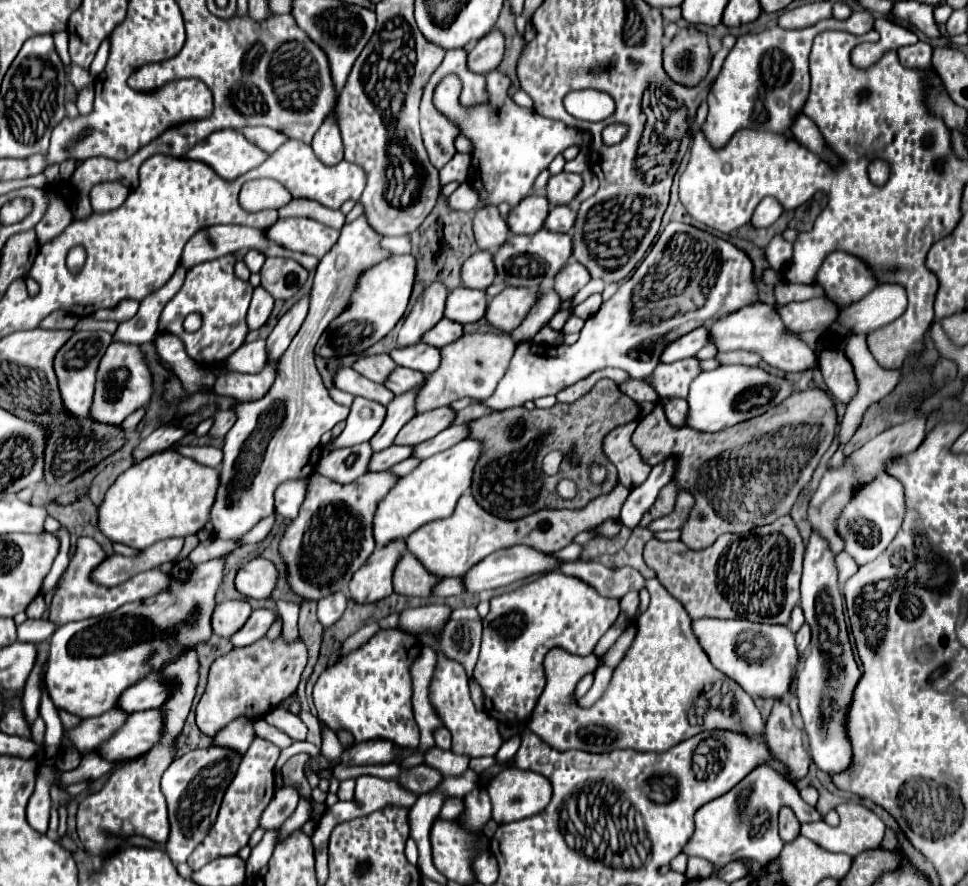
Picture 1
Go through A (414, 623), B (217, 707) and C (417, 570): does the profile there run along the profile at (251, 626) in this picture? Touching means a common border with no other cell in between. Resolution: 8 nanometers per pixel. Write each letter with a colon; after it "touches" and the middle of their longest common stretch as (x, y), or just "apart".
A: apart
B: touches (249, 644)
C: apart

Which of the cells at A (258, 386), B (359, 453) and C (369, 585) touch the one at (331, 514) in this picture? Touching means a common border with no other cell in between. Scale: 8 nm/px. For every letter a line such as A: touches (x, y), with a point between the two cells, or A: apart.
A: apart
B: touches (336, 480)
C: touches (360, 566)

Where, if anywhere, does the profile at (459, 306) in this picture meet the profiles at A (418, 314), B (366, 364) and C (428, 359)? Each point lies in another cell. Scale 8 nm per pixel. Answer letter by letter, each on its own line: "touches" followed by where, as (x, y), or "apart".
A: touches (444, 304)
B: apart
C: apart

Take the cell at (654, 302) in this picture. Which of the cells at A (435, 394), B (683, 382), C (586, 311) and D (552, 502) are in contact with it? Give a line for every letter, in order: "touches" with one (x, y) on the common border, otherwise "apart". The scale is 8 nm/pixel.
A: touches (501, 377)
B: touches (653, 371)
C: touches (596, 312)
D: touches (508, 408)

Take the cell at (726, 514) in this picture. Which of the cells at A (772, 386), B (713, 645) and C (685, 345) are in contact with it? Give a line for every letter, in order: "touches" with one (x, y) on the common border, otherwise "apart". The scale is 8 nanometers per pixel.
A: touches (737, 423)
B: apart
C: apart

